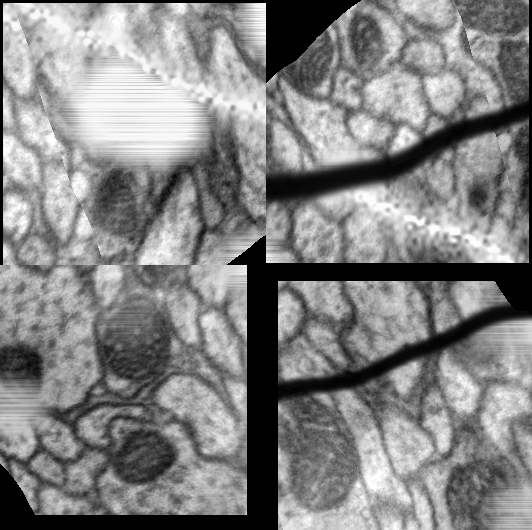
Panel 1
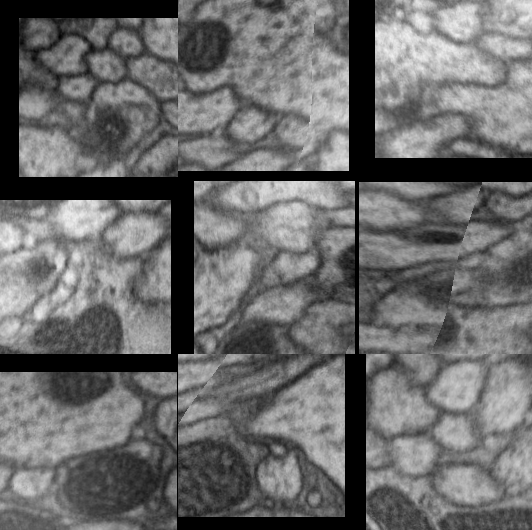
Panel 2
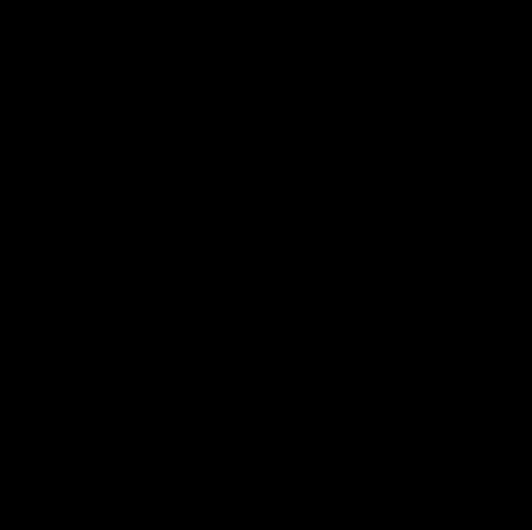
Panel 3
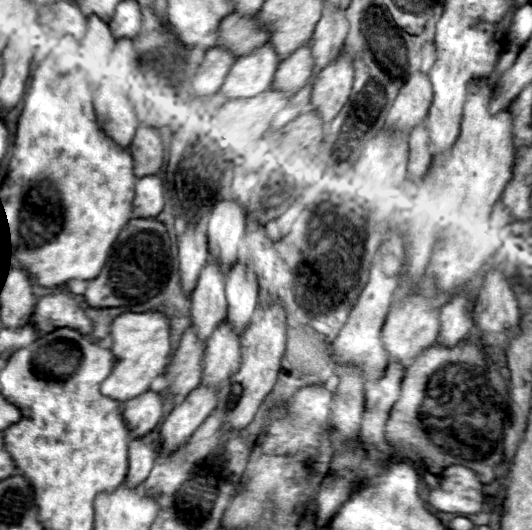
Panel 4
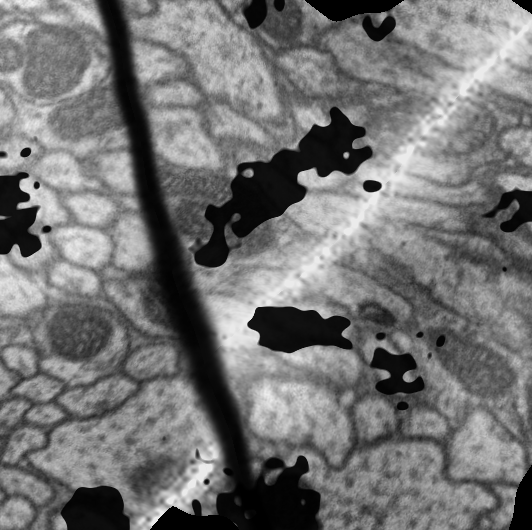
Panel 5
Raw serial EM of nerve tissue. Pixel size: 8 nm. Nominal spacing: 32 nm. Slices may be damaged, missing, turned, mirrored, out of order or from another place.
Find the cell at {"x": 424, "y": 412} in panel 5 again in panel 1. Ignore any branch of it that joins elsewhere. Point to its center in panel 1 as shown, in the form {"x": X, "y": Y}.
{"x": 37, "y": 253}

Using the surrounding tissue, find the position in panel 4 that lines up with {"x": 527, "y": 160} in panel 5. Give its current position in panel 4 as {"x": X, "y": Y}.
{"x": 437, "y": 494}

